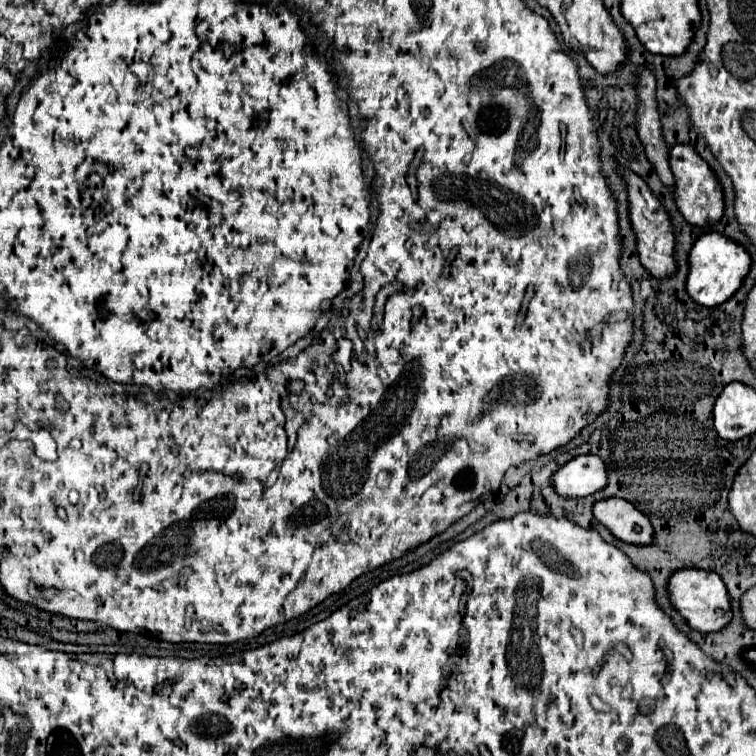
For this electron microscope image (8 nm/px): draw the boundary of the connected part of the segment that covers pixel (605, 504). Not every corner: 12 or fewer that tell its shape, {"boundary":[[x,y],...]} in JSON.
{"boundary":[[626,499],[594,505],[594,515],[624,543],[654,543],[650,519]]}

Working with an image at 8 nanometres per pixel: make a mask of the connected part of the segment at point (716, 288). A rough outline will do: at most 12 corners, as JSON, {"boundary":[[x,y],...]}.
{"boundary":[[722,233],[692,245],[688,295],[704,307],[726,303],[752,257]]}

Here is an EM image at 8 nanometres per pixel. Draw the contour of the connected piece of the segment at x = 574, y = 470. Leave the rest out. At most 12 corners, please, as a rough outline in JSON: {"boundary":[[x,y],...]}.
{"boundary":[[580,455],[554,473],[560,495],[586,497],[608,483],[596,455]]}

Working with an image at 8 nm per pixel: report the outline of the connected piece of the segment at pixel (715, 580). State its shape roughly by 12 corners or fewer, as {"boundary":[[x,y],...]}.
{"boundary":[[680,569],[670,597],[692,629],[732,621],[730,597],[714,571]]}

